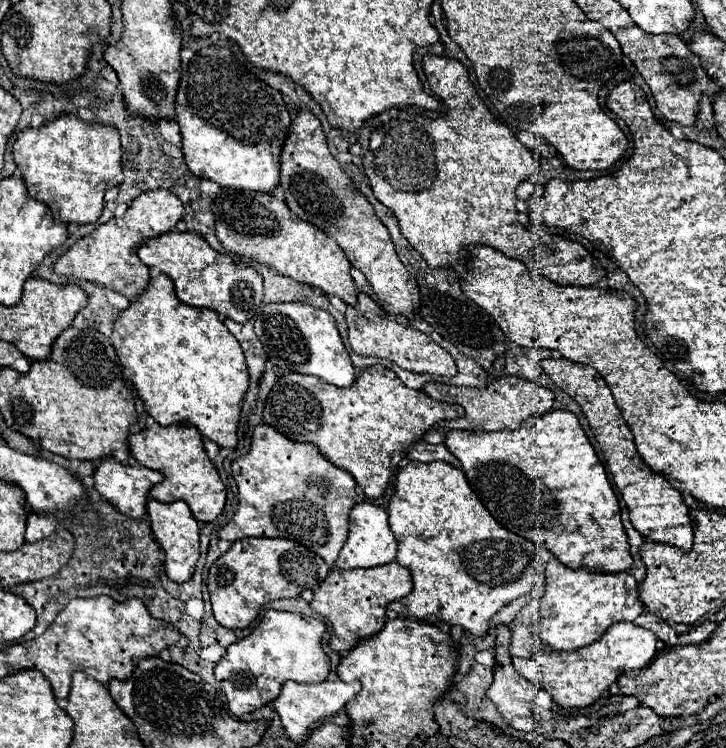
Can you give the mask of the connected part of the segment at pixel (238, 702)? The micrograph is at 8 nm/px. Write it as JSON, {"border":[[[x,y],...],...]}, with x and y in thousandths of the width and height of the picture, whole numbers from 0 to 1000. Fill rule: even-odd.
{"border":[[[366,817],[350,844],[333,857],[320,860],[295,892],[295,902],[306,913],[320,956],[331,959],[347,953],[377,937],[388,913],[397,908],[410,913],[446,910],[455,897],[455,881],[441,860],[446,844],[449,836],[441,828],[421,828],[413,820],[397,817]]]}

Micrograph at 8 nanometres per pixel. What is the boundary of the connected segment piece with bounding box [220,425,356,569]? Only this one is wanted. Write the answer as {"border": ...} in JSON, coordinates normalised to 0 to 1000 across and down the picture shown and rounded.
{"border":[[[355,568],[344,606],[320,619],[328,648],[328,680],[306,705],[303,721],[317,726],[336,718],[402,721],[441,742],[457,761],[479,721],[479,689],[490,675],[490,640],[455,619],[435,598],[405,592],[377,571]]]}

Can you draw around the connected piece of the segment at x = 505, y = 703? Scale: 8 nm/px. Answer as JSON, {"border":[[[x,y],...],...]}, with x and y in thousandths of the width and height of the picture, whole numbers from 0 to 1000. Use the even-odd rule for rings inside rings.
{"border":[[[694,836],[694,838],[686,838],[683,841],[683,889],[680,889],[680,913],[675,916],[672,921],[672,934],[683,943],[686,953],[691,956],[691,961],[705,972],[705,975],[713,975],[720,979],[734,979],[737,976],[737,964],[734,961],[736,934],[745,918],[736,916],[733,910],[727,910],[725,905],[719,905],[708,889],[705,889],[705,878],[700,873],[700,862],[702,862],[702,841]]]}

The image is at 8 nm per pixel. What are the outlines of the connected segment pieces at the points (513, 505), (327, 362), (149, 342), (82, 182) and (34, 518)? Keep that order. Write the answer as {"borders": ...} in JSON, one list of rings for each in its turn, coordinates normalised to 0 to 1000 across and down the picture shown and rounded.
{"borders":[[[[755,549],[749,555],[733,555],[711,576],[620,576],[612,595],[634,616],[653,659],[661,664],[678,691],[700,710],[752,731],[766,742],[769,750],[788,761],[832,766],[857,766],[871,761],[873,747],[868,742],[865,718],[854,697],[851,667],[837,646],[832,622],[826,619],[796,557],[788,549]]],[[[372,405],[355,418],[350,443],[366,464],[369,480],[391,496],[435,501],[463,517],[482,517],[490,507],[482,475],[466,448],[460,424],[452,416],[421,405]]],[[[218,368],[207,376],[204,386],[179,405],[174,416],[157,429],[154,461],[163,472],[165,485],[176,496],[176,507],[190,520],[193,533],[201,539],[201,549],[220,568],[259,566],[267,568],[281,584],[300,592],[303,598],[325,598],[328,566],[336,541],[336,531],[344,515],[339,480],[325,451],[309,437],[300,421],[289,413],[273,413],[253,408],[240,389],[237,373]]],[[[83,156],[61,170],[39,170],[36,175],[25,178],[19,197],[19,215],[25,223],[25,231],[30,234],[39,261],[44,266],[52,266],[55,271],[61,271],[74,295],[80,298],[107,298],[107,301],[118,301],[118,298],[132,298],[135,290],[140,287],[140,277],[143,277],[143,258],[154,250],[160,250],[163,245],[168,245],[171,234],[168,234],[168,197],[165,197],[165,183],[160,178],[160,172],[154,170],[140,170],[140,167],[121,167],[105,156]]],[[[41,689],[36,699],[36,723],[39,726],[52,726],[72,715],[77,707],[74,694],[55,694],[55,689]]]]}

